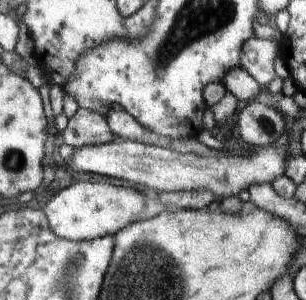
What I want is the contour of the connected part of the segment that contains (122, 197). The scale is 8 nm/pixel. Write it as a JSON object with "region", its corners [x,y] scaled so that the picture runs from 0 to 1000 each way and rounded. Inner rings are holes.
{"region":[[[248,607],[196,633],[141,693],[160,757],[173,763],[193,790],[232,803],[301,800],[346,783],[376,783],[386,770],[405,767],[425,740],[444,740],[477,687],[477,667],[464,653],[464,637],[425,633],[412,620],[376,620],[333,607]]]}

